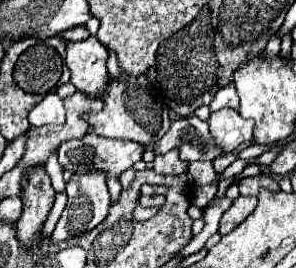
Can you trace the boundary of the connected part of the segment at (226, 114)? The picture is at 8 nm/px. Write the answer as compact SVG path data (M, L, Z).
M236 110L212 112L208 124L210 124L210 134L216 140L216 146L224 152L232 152L244 142L252 140L254 122L244 120Z

